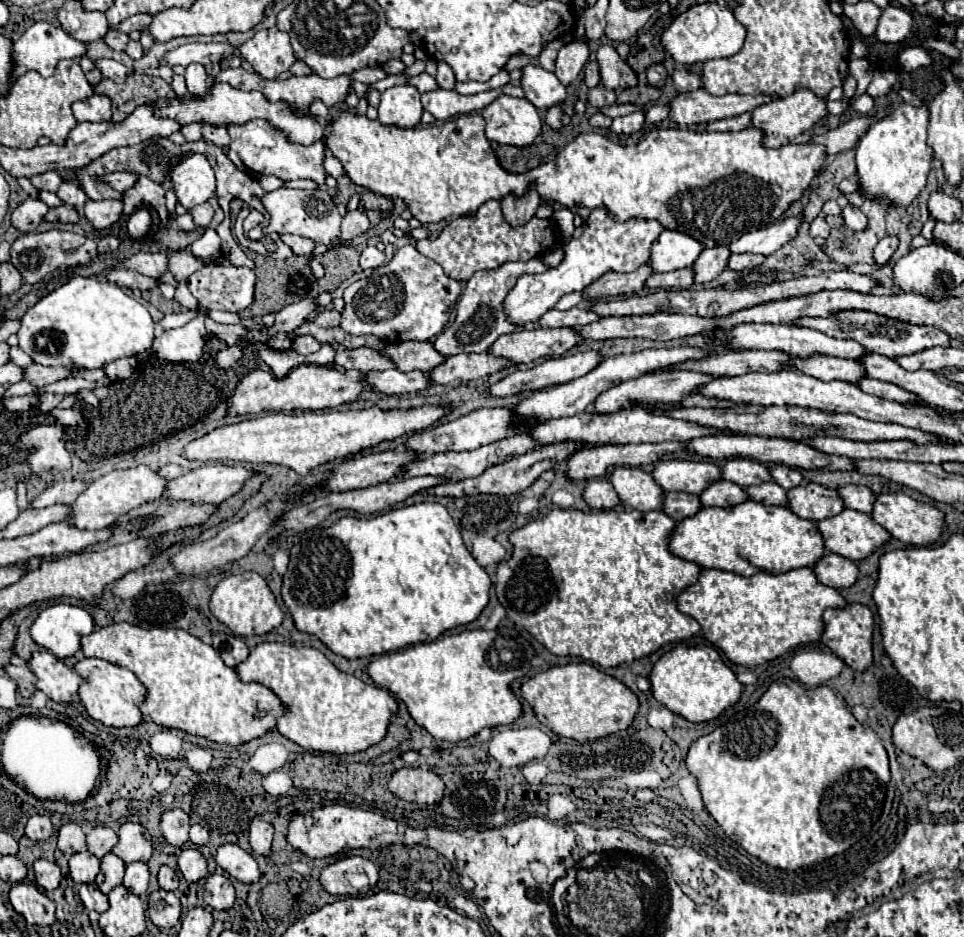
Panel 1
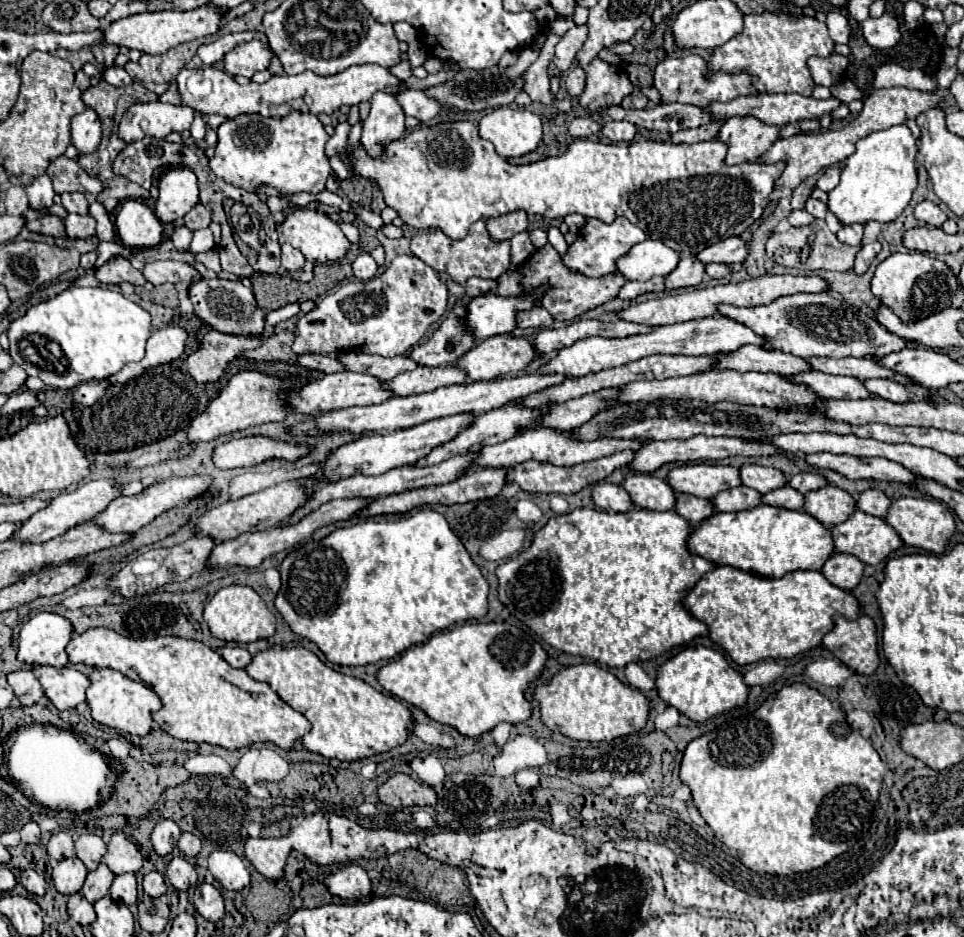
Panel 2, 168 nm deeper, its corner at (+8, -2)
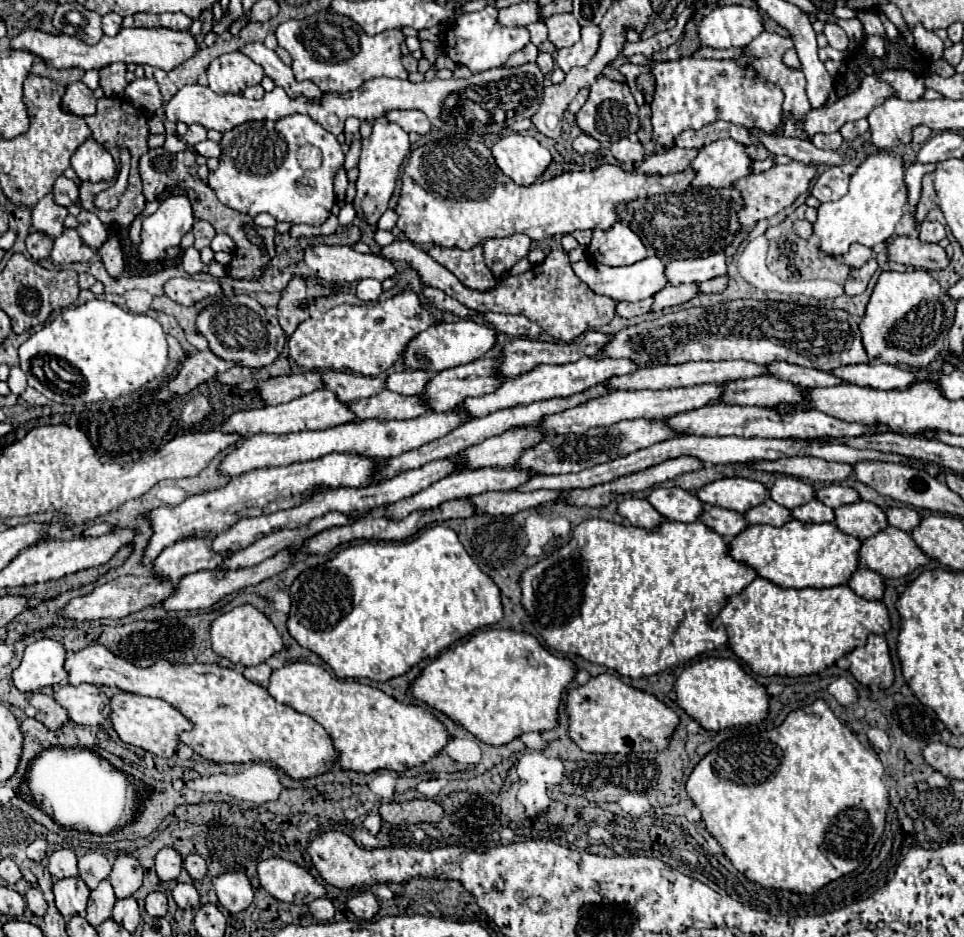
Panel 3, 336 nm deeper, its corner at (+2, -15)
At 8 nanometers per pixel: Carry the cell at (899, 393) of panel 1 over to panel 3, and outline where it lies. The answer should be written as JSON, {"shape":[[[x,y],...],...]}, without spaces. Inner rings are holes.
{"shape":[[[757,376],[749,380],[727,380],[725,382],[725,400],[721,404],[735,406],[777,406],[781,402],[797,404],[807,392],[801,386],[783,382],[771,376]]]}

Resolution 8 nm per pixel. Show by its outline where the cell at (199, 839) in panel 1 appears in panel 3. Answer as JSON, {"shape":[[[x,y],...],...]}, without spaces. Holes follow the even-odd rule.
{"shape":[[[189,854],[185,858],[185,870],[187,874],[193,878],[193,880],[201,880],[205,874],[207,874],[207,866],[205,866],[205,860],[197,854]]]}

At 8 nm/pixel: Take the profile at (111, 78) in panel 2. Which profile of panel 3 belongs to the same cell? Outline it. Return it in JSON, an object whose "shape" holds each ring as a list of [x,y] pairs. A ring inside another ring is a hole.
{"shape":[[[137,78],[125,90],[125,96],[133,106],[141,108],[147,116],[153,116],[163,106],[163,96],[159,84],[153,78]]]}

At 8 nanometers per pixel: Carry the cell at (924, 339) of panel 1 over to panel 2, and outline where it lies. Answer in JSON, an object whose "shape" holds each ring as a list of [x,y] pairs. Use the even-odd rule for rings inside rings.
{"shape":[[[795,293],[759,307],[719,305],[719,315],[743,323],[757,335],[765,337],[765,349],[781,349],[797,357],[883,357],[909,345],[907,339],[887,331],[877,319],[869,317],[859,307],[853,307],[845,299],[835,299],[829,293]]]}

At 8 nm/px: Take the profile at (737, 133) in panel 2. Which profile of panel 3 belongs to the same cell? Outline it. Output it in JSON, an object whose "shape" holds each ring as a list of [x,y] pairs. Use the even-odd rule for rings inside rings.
{"shape":[[[717,140],[709,146],[703,146],[691,162],[695,172],[693,188],[727,188],[735,180],[749,174],[751,160],[745,152],[745,146],[735,140]]]}

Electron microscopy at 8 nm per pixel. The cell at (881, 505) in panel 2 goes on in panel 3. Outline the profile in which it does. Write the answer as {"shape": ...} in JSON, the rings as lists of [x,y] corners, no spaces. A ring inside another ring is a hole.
{"shape":[[[911,506],[889,508],[887,510],[887,518],[889,518],[891,526],[895,526],[895,528],[899,528],[903,532],[911,532],[921,522],[921,514],[915,508],[911,508]]]}

